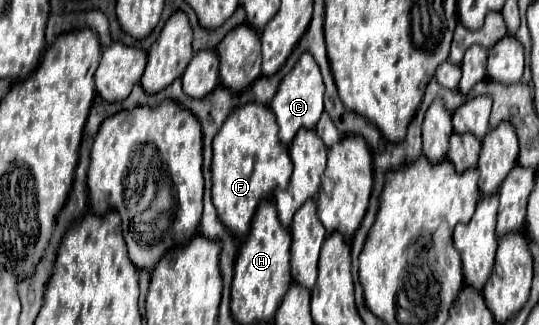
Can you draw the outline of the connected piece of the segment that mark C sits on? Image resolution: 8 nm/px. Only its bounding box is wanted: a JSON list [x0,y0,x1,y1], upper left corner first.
[271,52,325,144]

